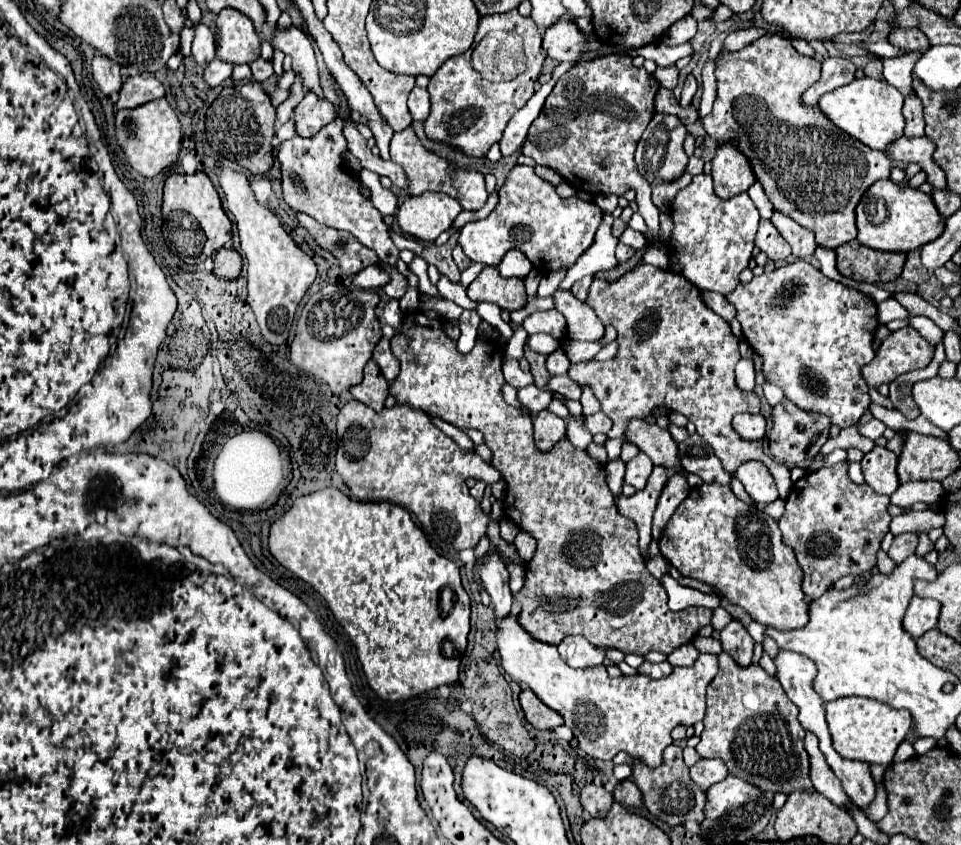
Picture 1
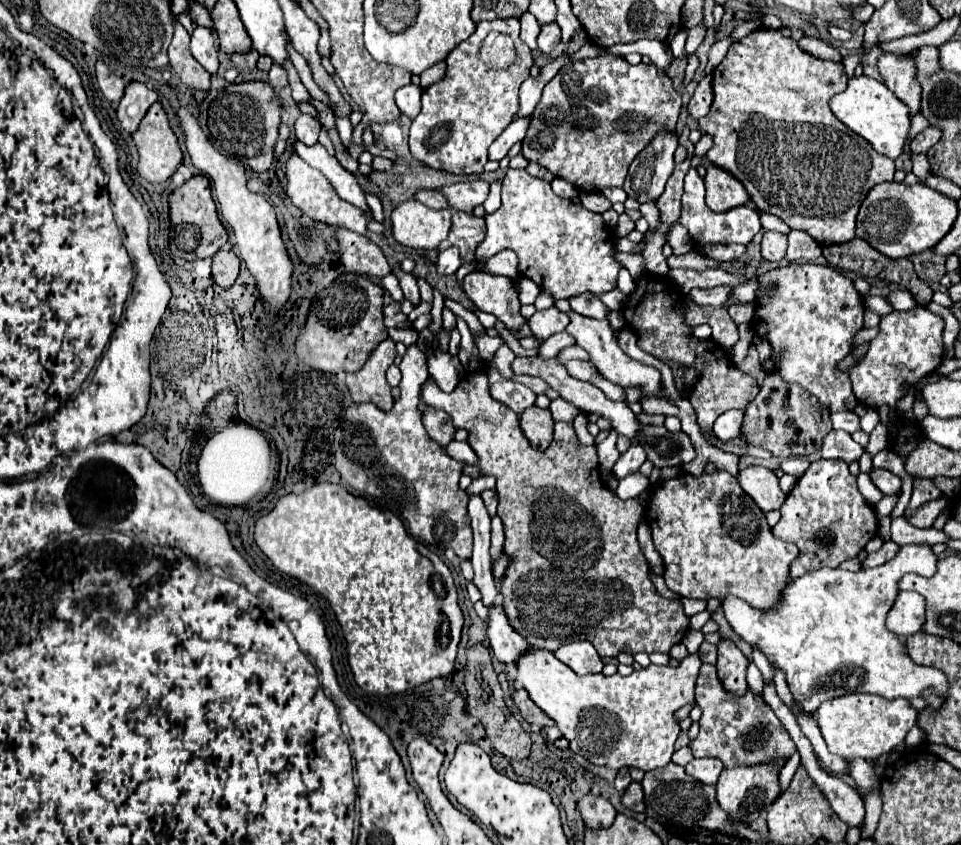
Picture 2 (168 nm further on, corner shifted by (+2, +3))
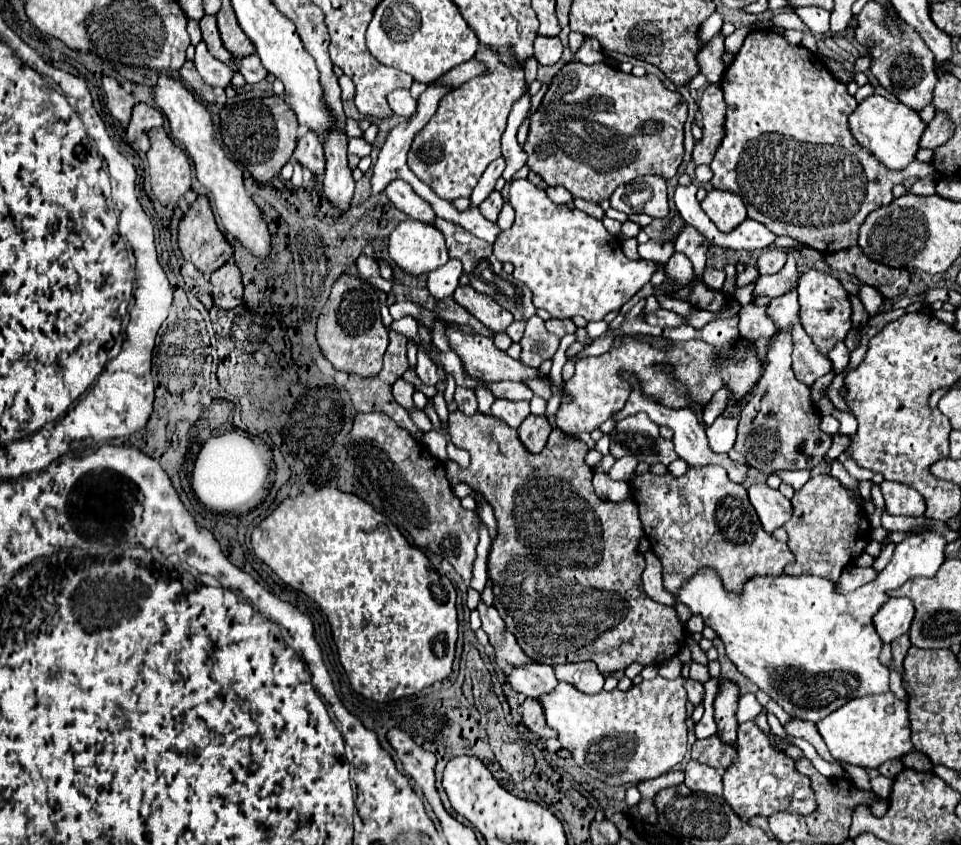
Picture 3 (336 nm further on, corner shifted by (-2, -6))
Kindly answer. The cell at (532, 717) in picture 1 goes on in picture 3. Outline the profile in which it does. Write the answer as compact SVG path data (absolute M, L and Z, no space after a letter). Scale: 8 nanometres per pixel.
M526 699L526 701L522 703L522 717L524 717L524 719L522 719L524 725L526 725L532 733L536 733L538 737L542 737L542 739L556 737L556 731L546 725L542 707L538 705L536 699Z

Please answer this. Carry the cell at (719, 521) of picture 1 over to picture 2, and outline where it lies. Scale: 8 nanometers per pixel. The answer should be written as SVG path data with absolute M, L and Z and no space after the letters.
M704 472L702 476L678 474L672 480L658 482L650 486L644 518L652 530L652 540L656 550L664 560L664 580L666 586L686 598L724 598L726 594L734 594L740 600L748 602L754 608L768 610L780 602L780 588L788 582L788 566L798 556L798 548L792 542L778 540L768 522L766 514L756 506L756 502L740 488L738 480L724 472Z

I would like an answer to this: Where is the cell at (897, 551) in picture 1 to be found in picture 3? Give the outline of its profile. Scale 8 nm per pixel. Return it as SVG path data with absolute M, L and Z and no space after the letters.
M854 567L846 573L842 573L842 577L838 579L838 591L846 593L846 591L854 591L866 583L870 583L872 579L876 579L876 569L874 567Z

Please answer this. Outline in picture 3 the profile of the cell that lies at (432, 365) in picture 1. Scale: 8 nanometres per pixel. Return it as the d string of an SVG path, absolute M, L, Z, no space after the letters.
M462 411L450 413L448 433L456 447L470 453L468 469L460 469L454 461L446 463L450 483L462 481L482 491L498 521L498 537L492 541L488 557L488 573L494 581L494 607L532 661L546 665L594 661L602 673L612 673L626 669L630 663L660 665L684 647L686 631L674 607L660 605L642 591L644 555L638 551L638 545L644 531L638 507L628 499L618 503L598 499L592 487L594 469L584 461L588 453L584 441L554 429L544 451L534 455L522 445L516 429L480 411L472 417Z

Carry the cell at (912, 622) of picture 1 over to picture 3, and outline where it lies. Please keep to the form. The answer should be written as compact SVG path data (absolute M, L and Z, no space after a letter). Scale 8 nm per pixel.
M892 597L888 603L884 603L874 615L874 625L884 643L892 643L900 635L906 635L910 631L910 623L914 619L914 603L906 597Z

